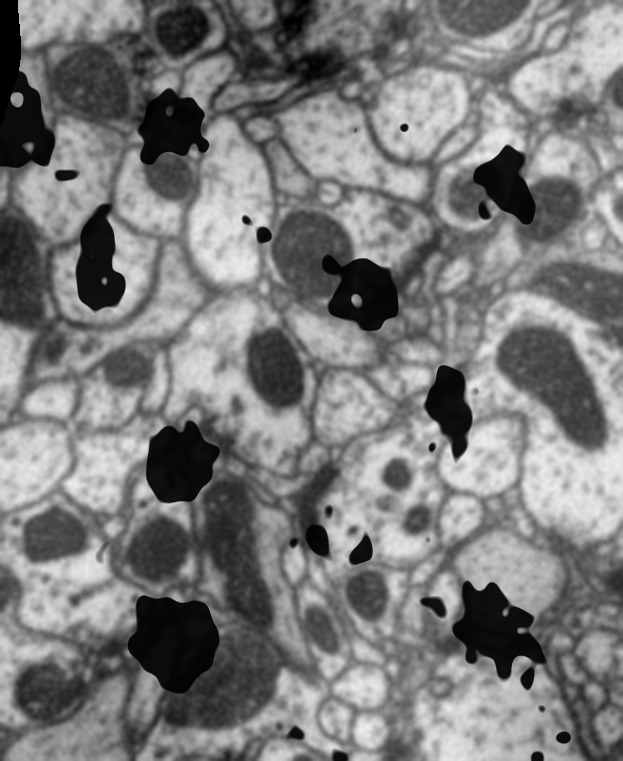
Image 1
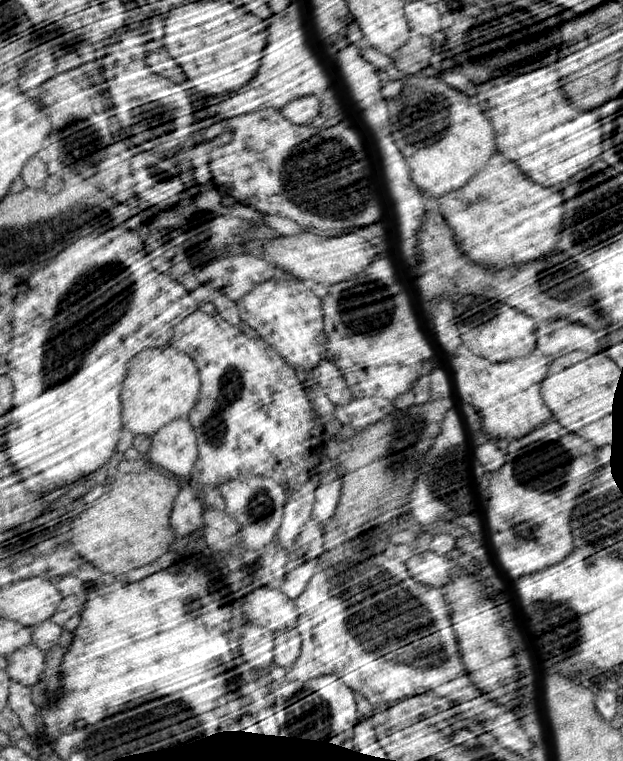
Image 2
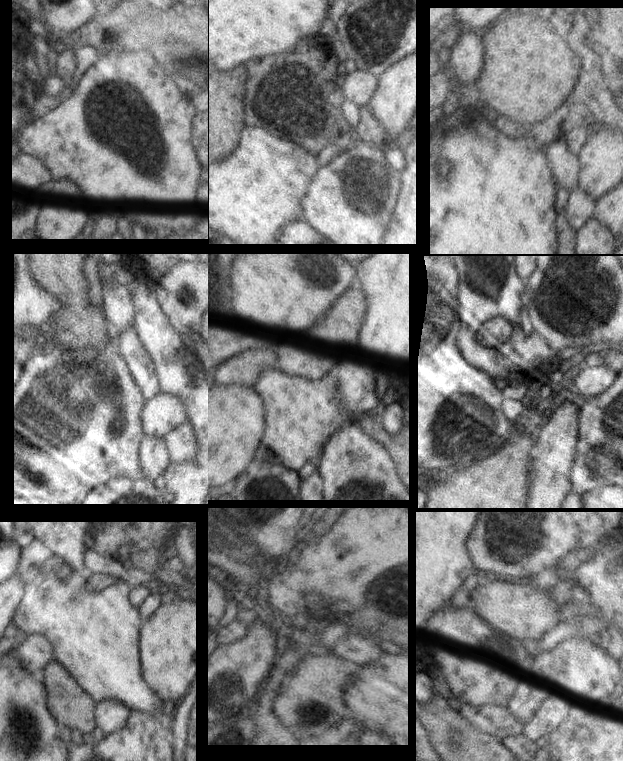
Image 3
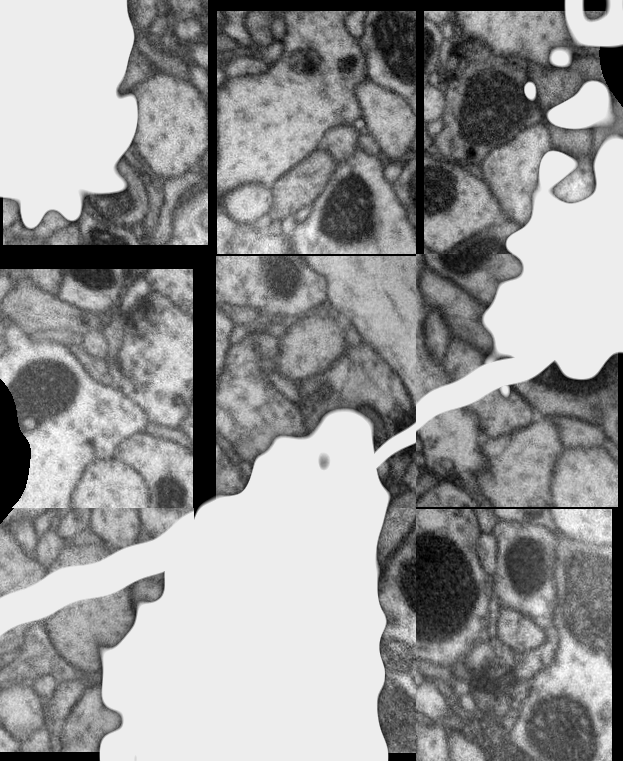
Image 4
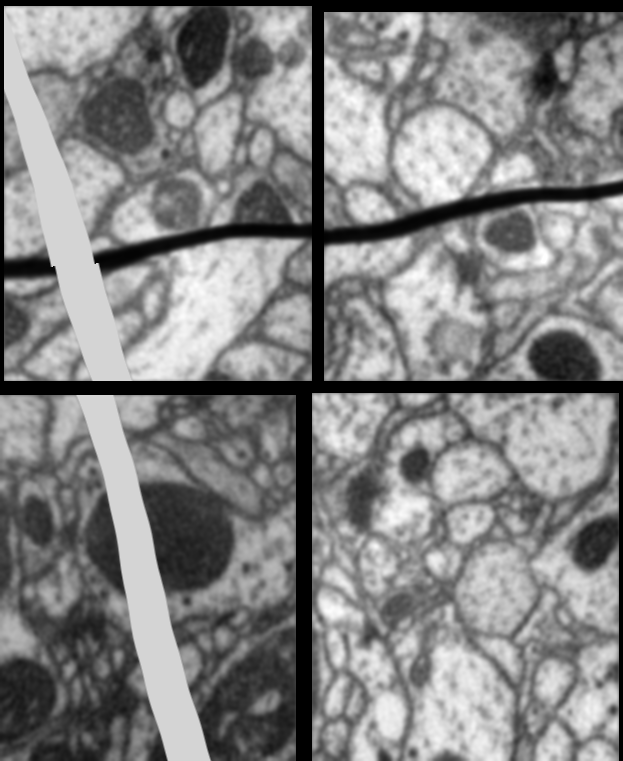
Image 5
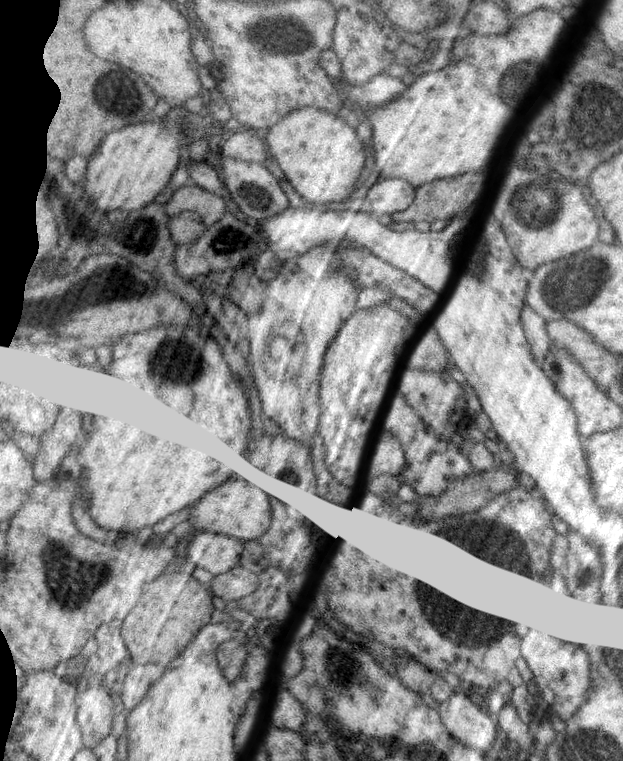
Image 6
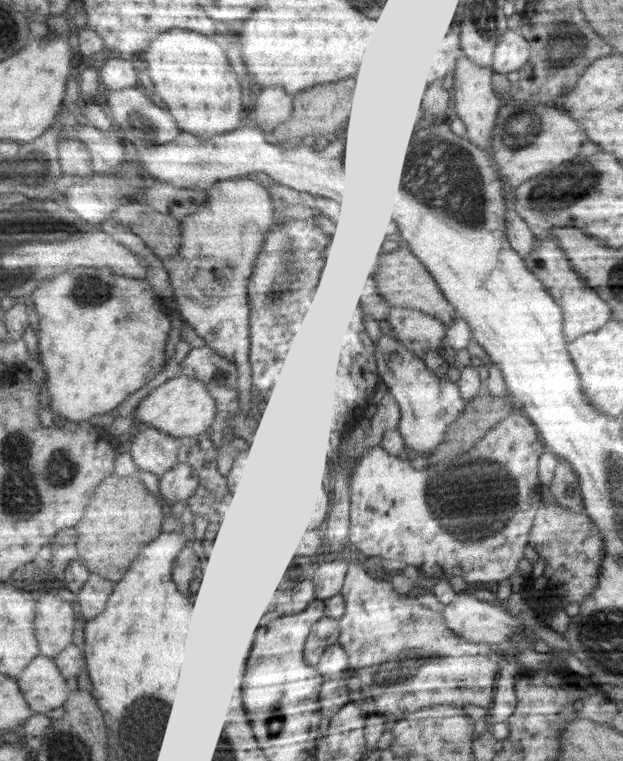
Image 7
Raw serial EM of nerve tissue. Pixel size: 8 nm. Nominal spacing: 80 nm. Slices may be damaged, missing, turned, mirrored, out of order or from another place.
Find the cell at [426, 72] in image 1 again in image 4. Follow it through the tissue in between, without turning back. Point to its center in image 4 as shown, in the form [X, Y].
[168, 119]

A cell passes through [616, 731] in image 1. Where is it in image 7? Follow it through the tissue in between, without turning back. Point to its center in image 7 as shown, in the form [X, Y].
[45, 689]

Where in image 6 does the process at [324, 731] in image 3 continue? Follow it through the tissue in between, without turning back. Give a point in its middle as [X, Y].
[190, 198]

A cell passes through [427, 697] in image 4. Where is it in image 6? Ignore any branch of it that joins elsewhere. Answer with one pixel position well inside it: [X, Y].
[463, 719]

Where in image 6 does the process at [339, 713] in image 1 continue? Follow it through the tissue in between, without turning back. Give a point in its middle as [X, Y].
[285, 744]

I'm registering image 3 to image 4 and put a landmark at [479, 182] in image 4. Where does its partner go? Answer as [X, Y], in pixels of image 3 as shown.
[311, 177]

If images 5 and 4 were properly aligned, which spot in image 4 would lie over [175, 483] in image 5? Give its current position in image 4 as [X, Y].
[418, 533]

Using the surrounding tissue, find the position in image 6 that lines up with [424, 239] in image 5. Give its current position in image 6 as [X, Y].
[313, 256]

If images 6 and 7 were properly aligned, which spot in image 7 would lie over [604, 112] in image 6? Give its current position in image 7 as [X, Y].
[566, 40]

